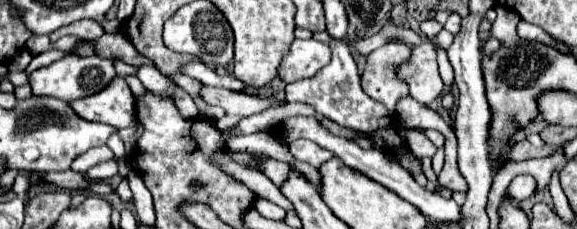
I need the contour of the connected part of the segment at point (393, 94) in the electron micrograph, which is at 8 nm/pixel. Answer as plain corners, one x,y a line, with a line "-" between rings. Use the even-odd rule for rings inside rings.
388,42
386,46
368,54
368,64
362,74
362,90
394,110
396,102
402,96
408,96
408,86
402,80
396,80
396,68
406,60
404,42

